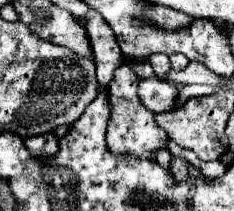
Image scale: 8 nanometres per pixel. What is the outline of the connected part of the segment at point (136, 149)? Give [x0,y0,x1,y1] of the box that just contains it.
[106,62,168,160]

